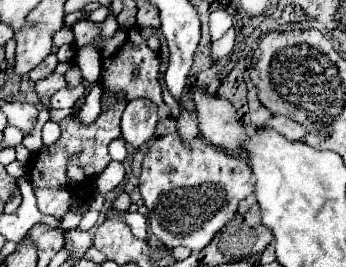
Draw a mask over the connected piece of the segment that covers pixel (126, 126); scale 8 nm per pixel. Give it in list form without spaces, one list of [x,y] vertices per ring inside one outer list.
[[[147,98],[131,100],[121,120],[121,132],[125,142],[129,142],[133,148],[139,148],[141,144],[145,144],[153,136],[157,120],[159,120],[157,106],[151,100]]]

